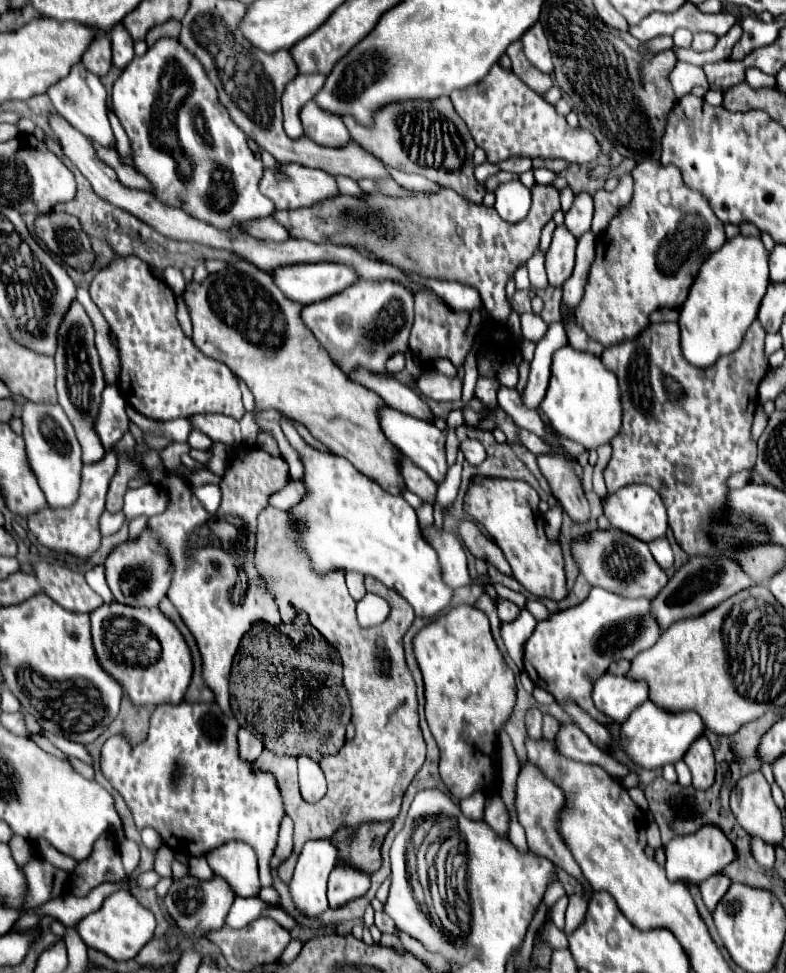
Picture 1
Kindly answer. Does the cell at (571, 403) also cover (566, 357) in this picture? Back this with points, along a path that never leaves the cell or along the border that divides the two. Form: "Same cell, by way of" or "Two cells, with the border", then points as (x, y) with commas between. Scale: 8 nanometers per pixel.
Same cell, by way of (567, 380)

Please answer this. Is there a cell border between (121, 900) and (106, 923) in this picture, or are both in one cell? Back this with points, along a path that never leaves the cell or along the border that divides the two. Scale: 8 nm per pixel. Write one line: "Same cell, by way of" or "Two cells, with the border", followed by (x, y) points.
Same cell, by way of (108, 911)

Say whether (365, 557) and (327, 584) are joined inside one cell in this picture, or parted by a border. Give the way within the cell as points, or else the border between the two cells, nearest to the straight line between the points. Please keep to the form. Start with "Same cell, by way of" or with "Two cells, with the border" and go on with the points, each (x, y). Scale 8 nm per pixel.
Two cells, with the border (302, 542), (303, 548), (307, 550), (309, 556), (311, 556), (313, 566), (317, 574), (326, 574), (333, 568), (342, 568), (343, 570)

